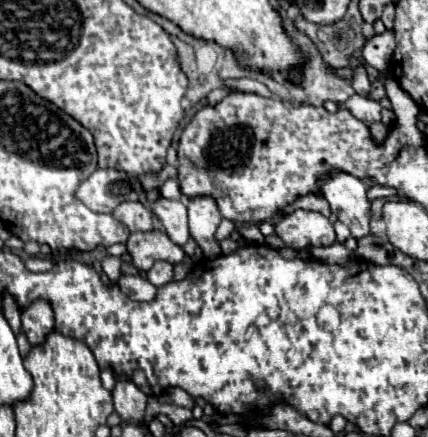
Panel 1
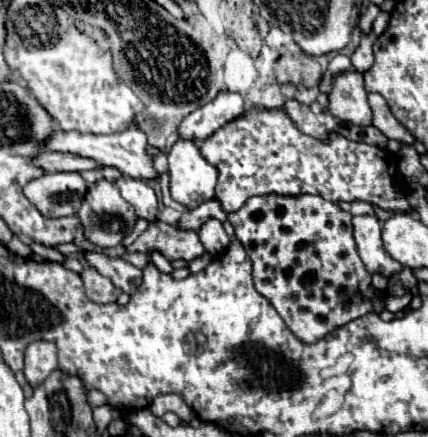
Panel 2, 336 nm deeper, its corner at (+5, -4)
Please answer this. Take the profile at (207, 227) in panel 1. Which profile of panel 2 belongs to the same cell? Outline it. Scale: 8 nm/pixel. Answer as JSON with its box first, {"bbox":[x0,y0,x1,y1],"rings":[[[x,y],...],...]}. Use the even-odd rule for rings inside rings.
{"bbox":[169,140,217,208],"rings":[[[177,140],[169,152],[171,196],[185,208],[213,200],[217,184],[217,168],[211,166],[199,152],[199,146],[189,140]]]}

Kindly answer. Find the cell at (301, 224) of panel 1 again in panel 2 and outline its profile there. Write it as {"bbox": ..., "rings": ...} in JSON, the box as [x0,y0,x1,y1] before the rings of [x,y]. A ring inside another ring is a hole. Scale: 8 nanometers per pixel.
{"bbox":[229,196,373,344],"rings":[[[255,196],[237,212],[229,214],[235,236],[243,244],[253,262],[253,280],[259,294],[263,294],[285,320],[287,328],[303,342],[311,344],[321,340],[327,332],[355,320],[373,310],[371,274],[365,270],[353,240],[351,212],[341,210],[337,204],[321,196]]]}

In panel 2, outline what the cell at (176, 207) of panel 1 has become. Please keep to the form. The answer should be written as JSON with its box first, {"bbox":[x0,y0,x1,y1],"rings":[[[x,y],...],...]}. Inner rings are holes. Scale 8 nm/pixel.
{"bbox":[115,176,159,222],"rings":[[[123,176],[115,182],[119,188],[121,196],[135,208],[135,214],[147,222],[155,222],[159,218],[159,208],[157,208],[157,196],[155,190],[143,182],[135,180],[131,176]]]}

